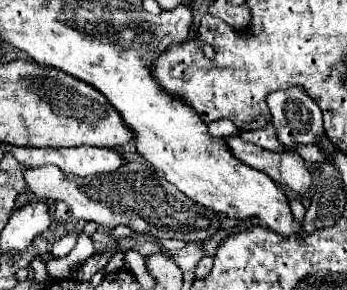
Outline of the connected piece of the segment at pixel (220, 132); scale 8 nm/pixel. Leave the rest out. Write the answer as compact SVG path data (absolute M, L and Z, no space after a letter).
M218 120L218 122L208 124L208 132L210 132L210 136L214 136L214 138L226 138L226 136L238 134L240 130L238 130L230 120Z

